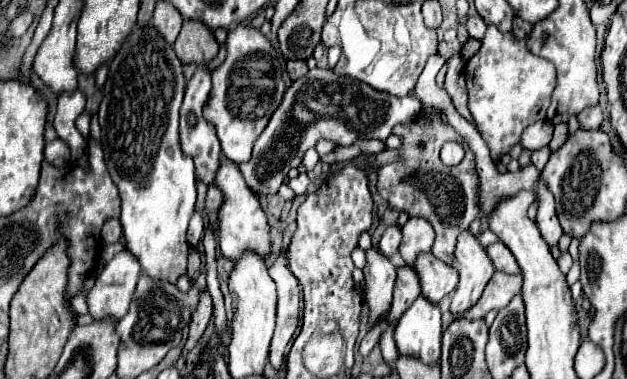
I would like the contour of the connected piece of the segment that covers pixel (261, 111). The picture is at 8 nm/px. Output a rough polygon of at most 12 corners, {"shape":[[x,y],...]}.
{"shape":[[227,35],[203,109],[229,161],[281,105],[285,83],[269,39]]}

